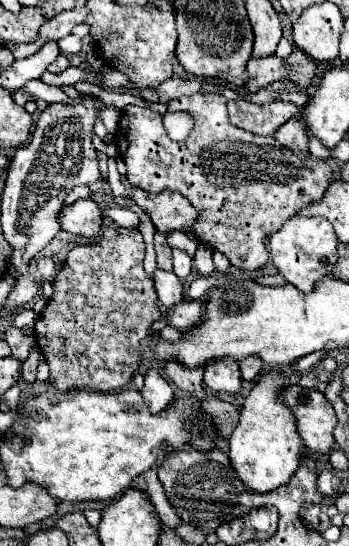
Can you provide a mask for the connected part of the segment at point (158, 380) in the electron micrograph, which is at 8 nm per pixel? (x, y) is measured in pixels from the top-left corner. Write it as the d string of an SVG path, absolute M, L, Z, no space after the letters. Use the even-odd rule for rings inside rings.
M155 369L147 371L145 385L139 393L143 395L143 401L151 409L151 413L161 413L173 401L173 389L169 381Z

